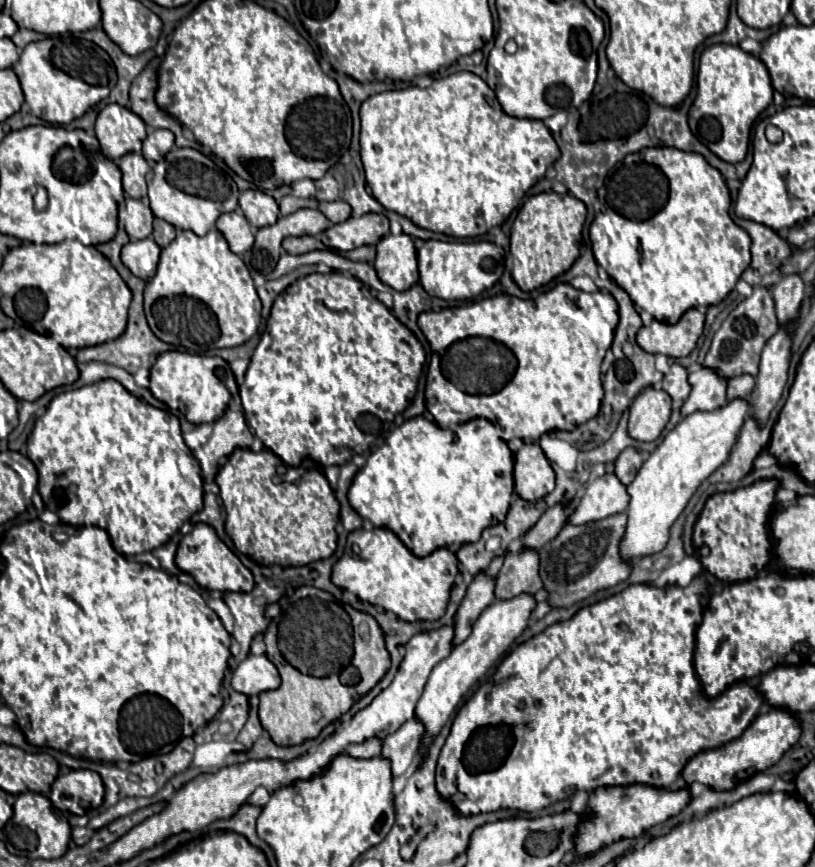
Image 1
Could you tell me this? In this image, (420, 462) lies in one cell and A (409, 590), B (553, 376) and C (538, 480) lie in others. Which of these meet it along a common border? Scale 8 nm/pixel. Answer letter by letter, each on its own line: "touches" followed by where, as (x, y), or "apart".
A: touches (404, 543)
B: touches (491, 423)
C: touches (512, 474)

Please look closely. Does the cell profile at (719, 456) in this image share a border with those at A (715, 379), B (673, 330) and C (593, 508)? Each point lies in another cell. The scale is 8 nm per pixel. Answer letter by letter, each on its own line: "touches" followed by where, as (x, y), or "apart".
A: touches (704, 410)
B: apart
C: touches (628, 497)

